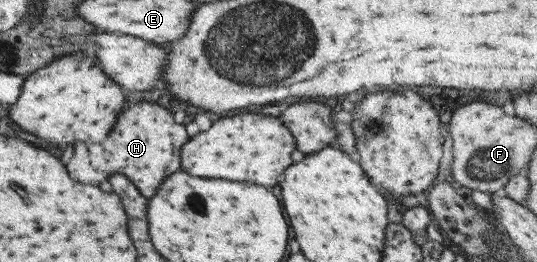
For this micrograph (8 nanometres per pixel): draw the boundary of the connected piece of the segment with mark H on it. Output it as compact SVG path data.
M149 102L127 106L119 114L113 132L105 138L105 142L101 142L103 152L81 152L81 156L73 156L73 160L67 164L67 170L73 180L83 184L99 184L107 180L107 176L119 172L125 174L145 198L151 198L163 180L180 168L179 150L187 138L185 126L177 124L169 110Z

